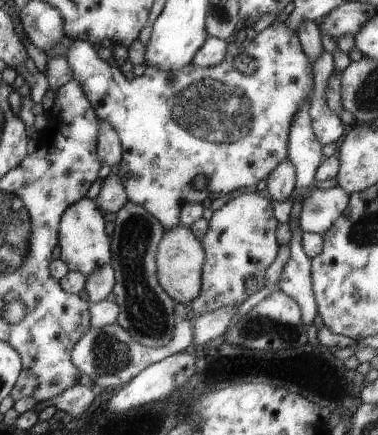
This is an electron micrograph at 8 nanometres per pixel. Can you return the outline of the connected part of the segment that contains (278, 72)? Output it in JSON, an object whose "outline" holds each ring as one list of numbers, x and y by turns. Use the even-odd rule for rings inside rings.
{"outline":[[274,21,263,31,258,32,252,41,246,39,242,43,237,43,233,38,229,41,224,59,214,66,201,68,196,67,196,65,190,62,186,67,182,67,182,69,178,69,178,71,162,71,162,69,154,69,154,67,147,65,144,74,136,76,132,81,128,81,122,71,120,71,120,68,112,67,107,62,103,62,98,56,98,52,96,52,96,49,94,49,89,41,74,40,74,43,70,45,70,49,66,51,65,56,67,57,68,65,70,65,74,79,82,85,82,89,84,93,86,93,86,99,90,101,90,105,94,108,96,115,100,120,106,121,121,139,122,159,119,164,120,171,118,172,118,179,120,179,122,185,124,185,128,200,142,205,142,207,154,215,154,217,160,221,160,225,163,225,167,230,179,224,181,209,186,203,196,201,196,203,202,204,204,199,209,198,215,200,223,195,230,194,236,189,255,188,257,183,263,179,267,179,270,172,274,171,274,168,278,167,280,162,286,161,288,158,288,133,290,131,290,125,292,125,292,119,294,119,294,115,296,115,296,109,298,109,302,103,308,101,308,97,313,94,314,89,313,62,306,57,298,33,290,31,290,27,286,27,285,22,278,21],[244,51,246,51,246,55,250,55,250,57,254,57,254,59,258,61,256,71,250,73,250,75,244,75,244,73,240,73,238,69,234,69,234,59,238,57,238,53,243,53],[128,172,130,172,130,177,126,178,124,174],[202,175,208,179,207,188,202,191,196,190,192,183,196,177]]}

